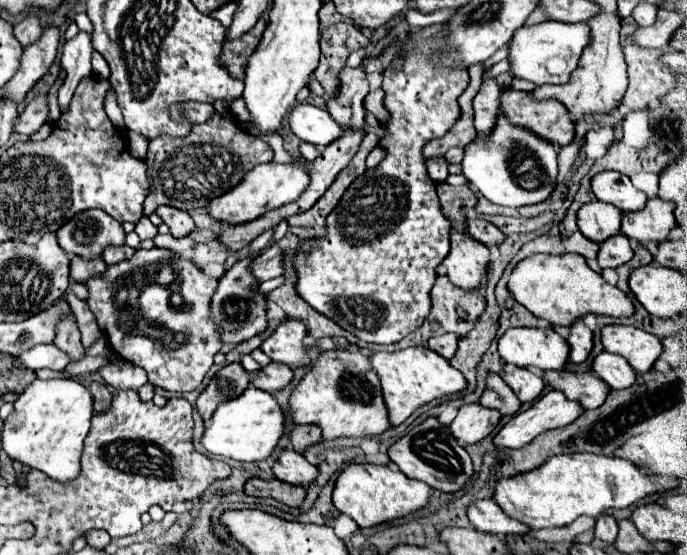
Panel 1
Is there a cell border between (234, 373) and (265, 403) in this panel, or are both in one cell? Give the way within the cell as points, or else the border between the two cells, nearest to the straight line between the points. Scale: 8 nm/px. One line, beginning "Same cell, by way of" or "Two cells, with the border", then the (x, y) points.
Two cells, with the border (205, 422), (214, 416), (220, 403), (236, 399), (237, 396), (240, 397), (251, 386)

